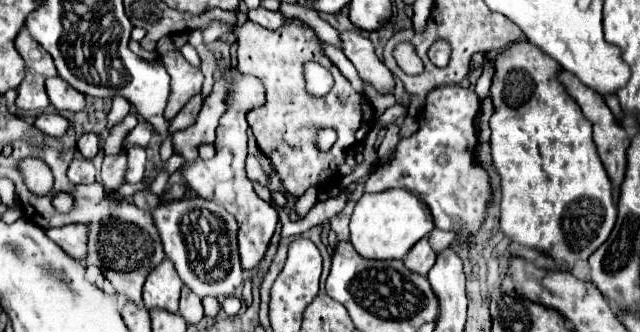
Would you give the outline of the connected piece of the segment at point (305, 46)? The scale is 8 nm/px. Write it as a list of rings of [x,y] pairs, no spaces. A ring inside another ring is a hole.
[[[293,18],[277,30],[267,30],[247,20],[243,26],[235,26],[233,32],[239,44],[239,70],[261,78],[267,88],[265,106],[251,110],[247,114],[247,122],[253,130],[259,150],[271,160],[273,170],[279,174],[285,192],[291,196],[301,196],[311,186],[319,186],[323,182],[327,184],[339,178],[339,166],[345,162],[347,148],[363,142],[369,130],[375,126],[375,112],[371,104],[363,98],[363,94],[351,88],[349,80],[325,56],[321,50],[323,42],[305,22]],[[305,62],[319,62],[333,74],[335,84],[329,94],[317,98],[307,92],[303,76]],[[321,128],[333,128],[337,132],[337,142],[327,152],[321,152],[317,146],[313,146],[313,136]]]

